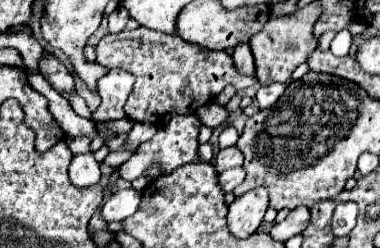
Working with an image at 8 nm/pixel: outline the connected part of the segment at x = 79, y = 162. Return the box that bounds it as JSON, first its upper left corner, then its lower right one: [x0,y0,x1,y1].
[68,154,100,188]

